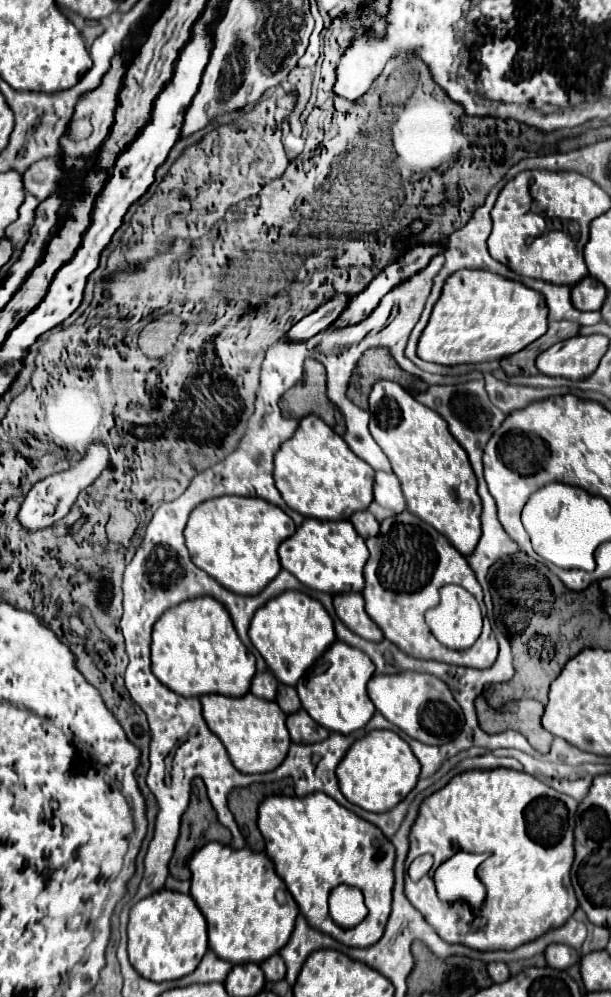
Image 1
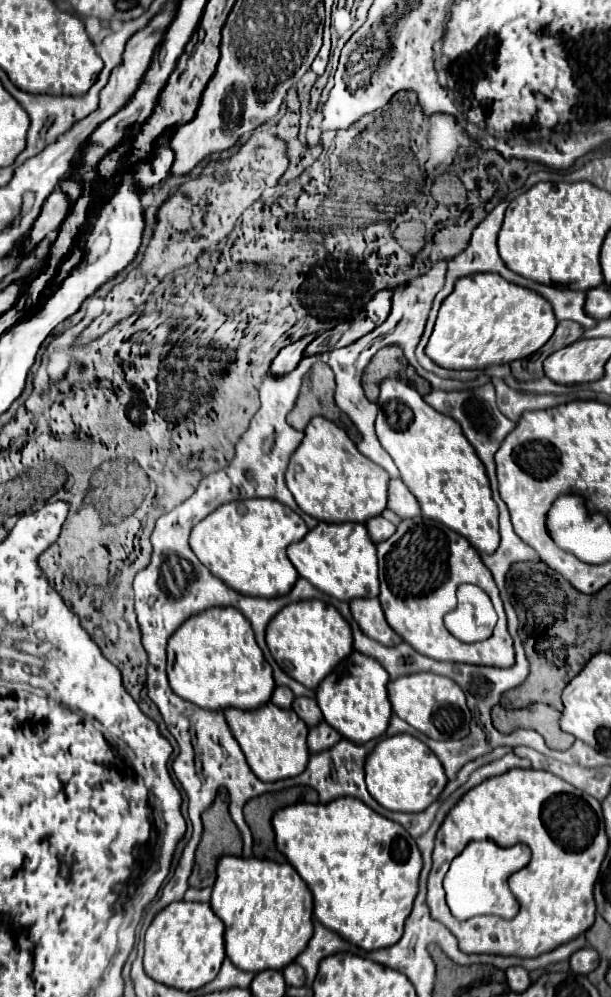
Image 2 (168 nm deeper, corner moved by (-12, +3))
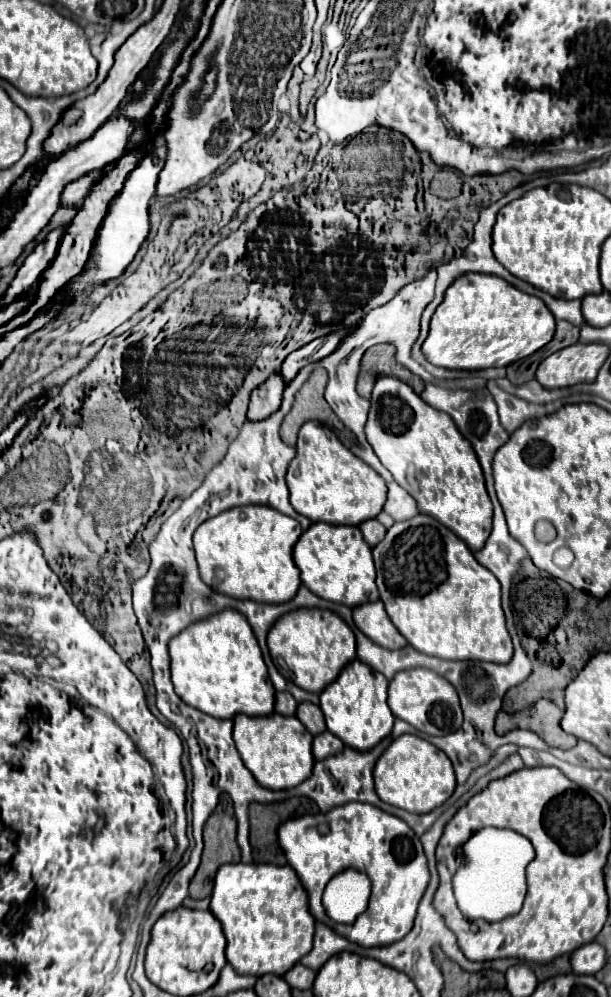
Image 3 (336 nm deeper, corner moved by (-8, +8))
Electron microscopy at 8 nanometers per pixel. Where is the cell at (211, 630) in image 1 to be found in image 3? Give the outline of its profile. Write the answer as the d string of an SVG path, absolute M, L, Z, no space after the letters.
M223 610L189 624L169 642L175 694L189 706L213 716L265 716L273 712L275 688L269 682L261 648L249 622L237 610Z

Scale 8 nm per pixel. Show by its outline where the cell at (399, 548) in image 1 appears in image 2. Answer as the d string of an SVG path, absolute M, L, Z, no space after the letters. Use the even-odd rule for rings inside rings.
M423 517L403 519L397 525L397 531L387 541L377 545L377 557L379 557L379 581L381 581L379 601L385 611L387 623L417 653L437 661L459 661L489 667L513 665L515 661L513 639L507 631L507 619L499 597L499 589L489 569L483 565L479 553L469 545L465 537L431 519ZM463 583L473 583L481 587L489 595L499 615L493 635L479 643L459 641L445 629L443 623L443 615L455 609L455 591Z

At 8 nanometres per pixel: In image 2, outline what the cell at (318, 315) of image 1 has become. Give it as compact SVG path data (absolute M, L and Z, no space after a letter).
M307 335L301 341L295 341L291 345L287 345L285 349L279 351L279 355L273 359L271 363L271 373L277 373L277 377L293 371L297 367L297 361L301 361L301 353L305 349L305 345L309 345L315 339L315 335Z

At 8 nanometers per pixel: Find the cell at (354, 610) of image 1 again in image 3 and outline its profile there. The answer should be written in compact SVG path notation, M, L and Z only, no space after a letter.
M381 600L355 606L353 620L355 620L357 628L361 628L361 632L367 638L371 638L375 644L379 644L383 648L397 650L397 648L403 648L407 644L407 640L397 632L397 628L389 620Z

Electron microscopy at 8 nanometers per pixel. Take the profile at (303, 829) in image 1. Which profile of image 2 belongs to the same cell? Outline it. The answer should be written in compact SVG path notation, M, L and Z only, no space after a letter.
M339 797L327 805L297 803L273 817L277 849L313 893L313 915L345 941L375 951L403 937L403 925L419 893L423 859L415 839L363 801Z

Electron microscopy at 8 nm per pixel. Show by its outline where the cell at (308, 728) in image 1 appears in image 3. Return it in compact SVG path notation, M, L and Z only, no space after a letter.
M321 732L313 738L313 756L317 760L323 760L325 756L337 754L343 750L341 740L337 740L337 736L333 736L331 732Z

